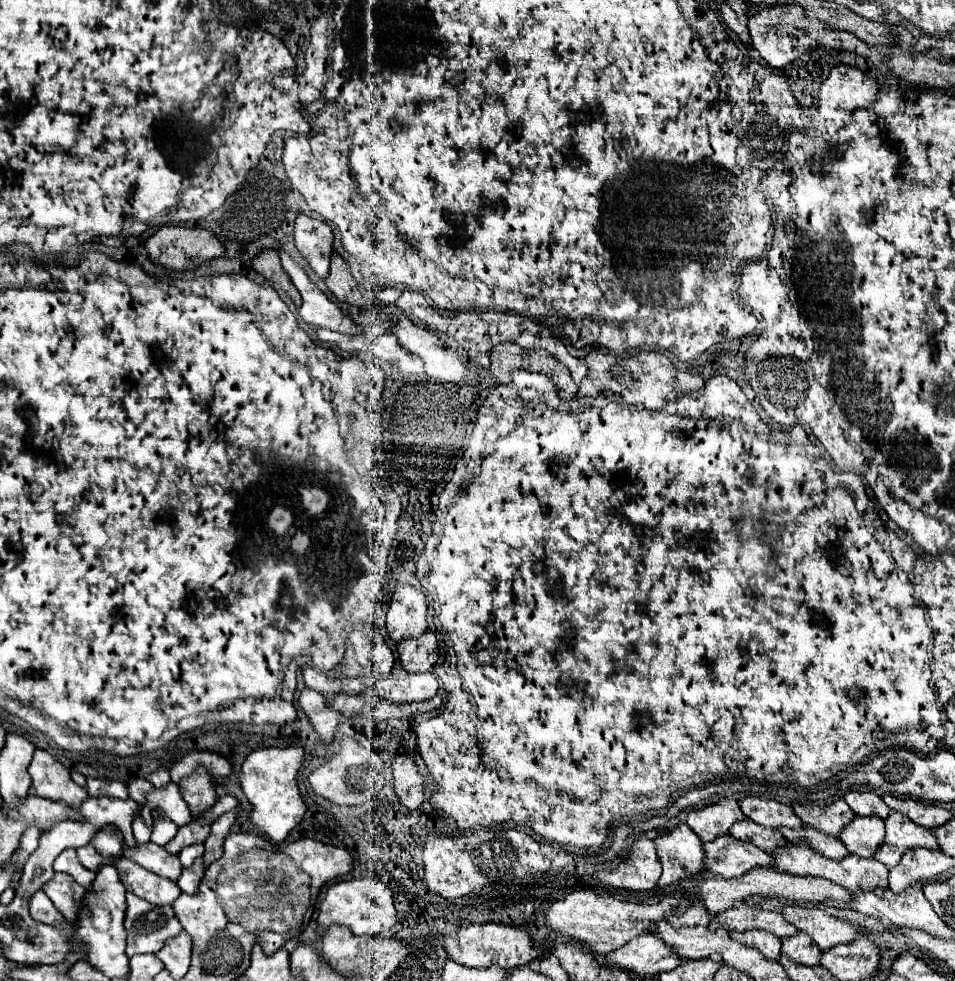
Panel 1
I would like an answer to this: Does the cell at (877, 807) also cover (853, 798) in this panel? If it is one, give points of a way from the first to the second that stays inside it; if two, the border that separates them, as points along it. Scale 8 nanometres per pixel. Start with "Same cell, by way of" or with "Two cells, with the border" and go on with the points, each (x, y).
Same cell, by way of (853, 795)

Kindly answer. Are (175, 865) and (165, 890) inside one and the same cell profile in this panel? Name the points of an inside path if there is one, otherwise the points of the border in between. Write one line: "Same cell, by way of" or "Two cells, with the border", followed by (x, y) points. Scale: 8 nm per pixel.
Two cells, with the border (126, 857), (160, 877), (177, 882)

